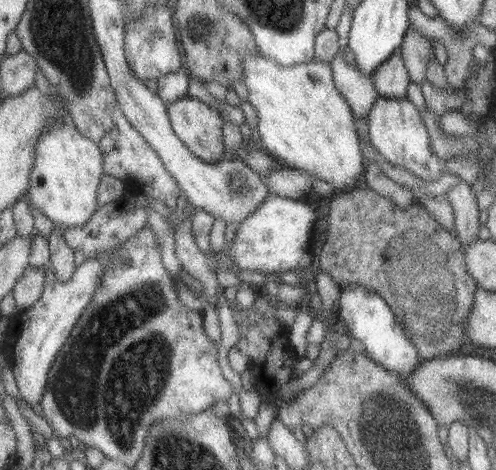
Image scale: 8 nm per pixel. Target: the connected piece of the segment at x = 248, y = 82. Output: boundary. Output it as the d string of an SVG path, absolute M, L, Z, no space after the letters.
M253 54L242 60L240 68L240 80L247 91L247 102L253 106L257 116L255 132L259 134L261 148L267 155L287 167L309 173L313 180L328 182L333 188L333 194L345 193L359 186L358 176L365 170L366 161L361 154L356 128L353 126L355 118L339 90L333 85L328 63L311 60L283 68L261 54Z

